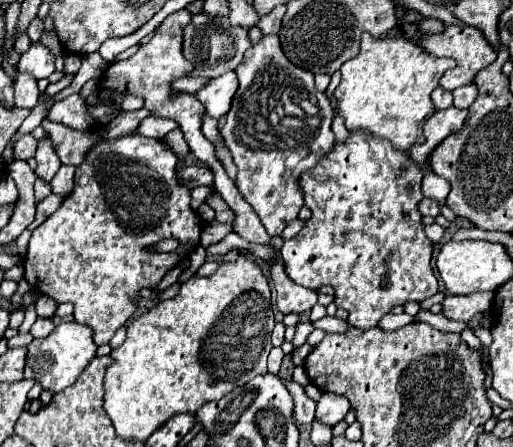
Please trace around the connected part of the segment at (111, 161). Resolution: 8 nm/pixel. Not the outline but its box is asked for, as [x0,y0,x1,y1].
[24,133,202,345]

